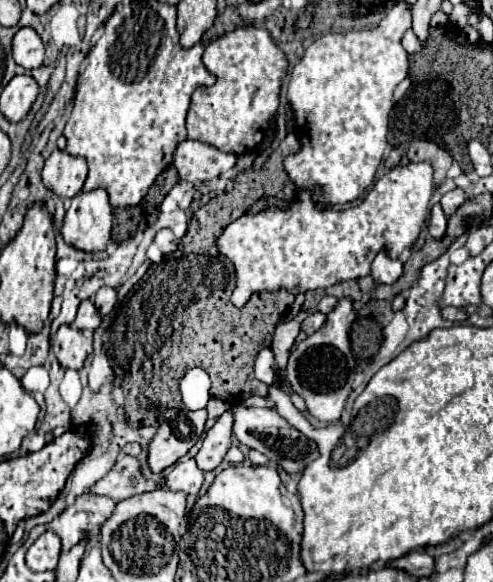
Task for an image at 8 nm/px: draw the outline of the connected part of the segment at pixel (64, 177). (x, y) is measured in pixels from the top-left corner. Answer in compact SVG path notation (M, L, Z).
M53 151L43 167L43 183L61 199L77 195L85 183L87 165L81 157L73 157L67 151Z

